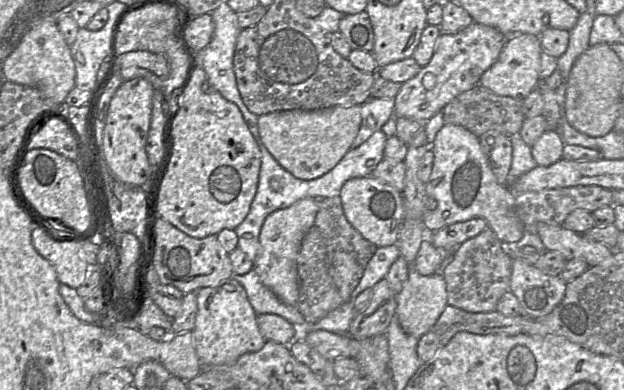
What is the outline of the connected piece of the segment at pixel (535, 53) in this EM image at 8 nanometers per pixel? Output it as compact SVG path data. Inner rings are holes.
M532 34L509 36L497 61L482 74L479 84L499 96L524 100L539 85L538 71L542 51L540 36Z

